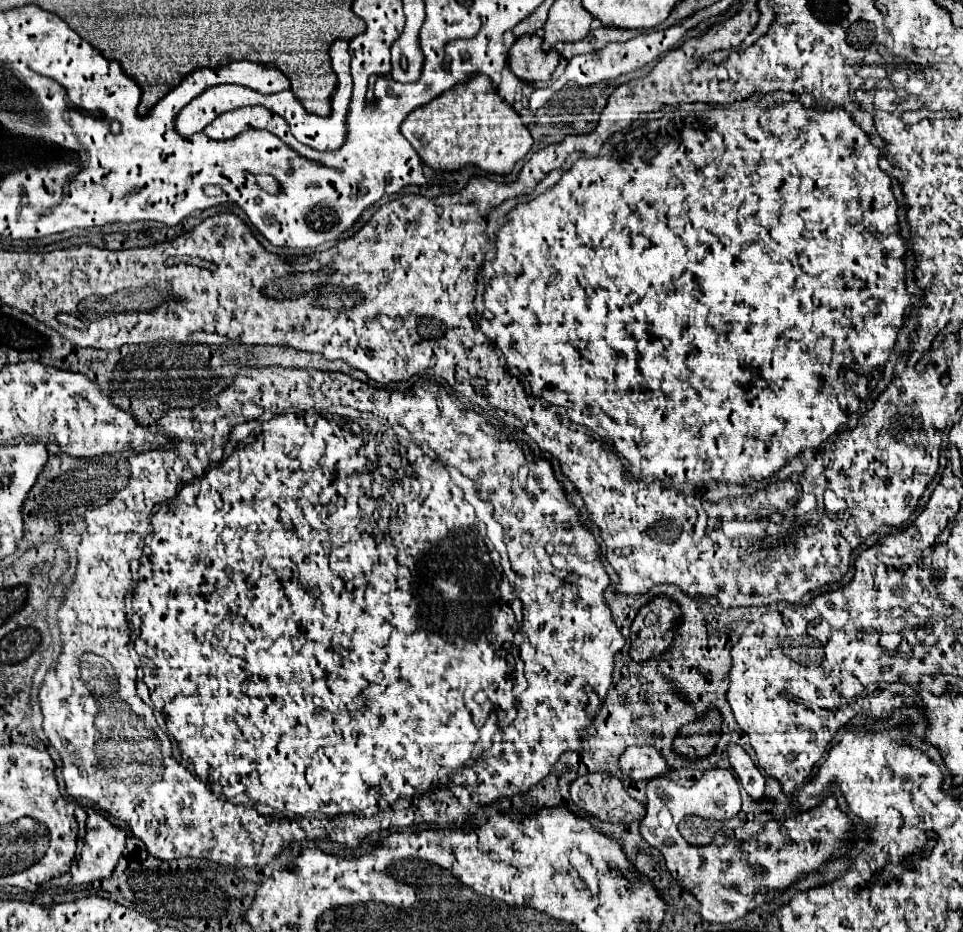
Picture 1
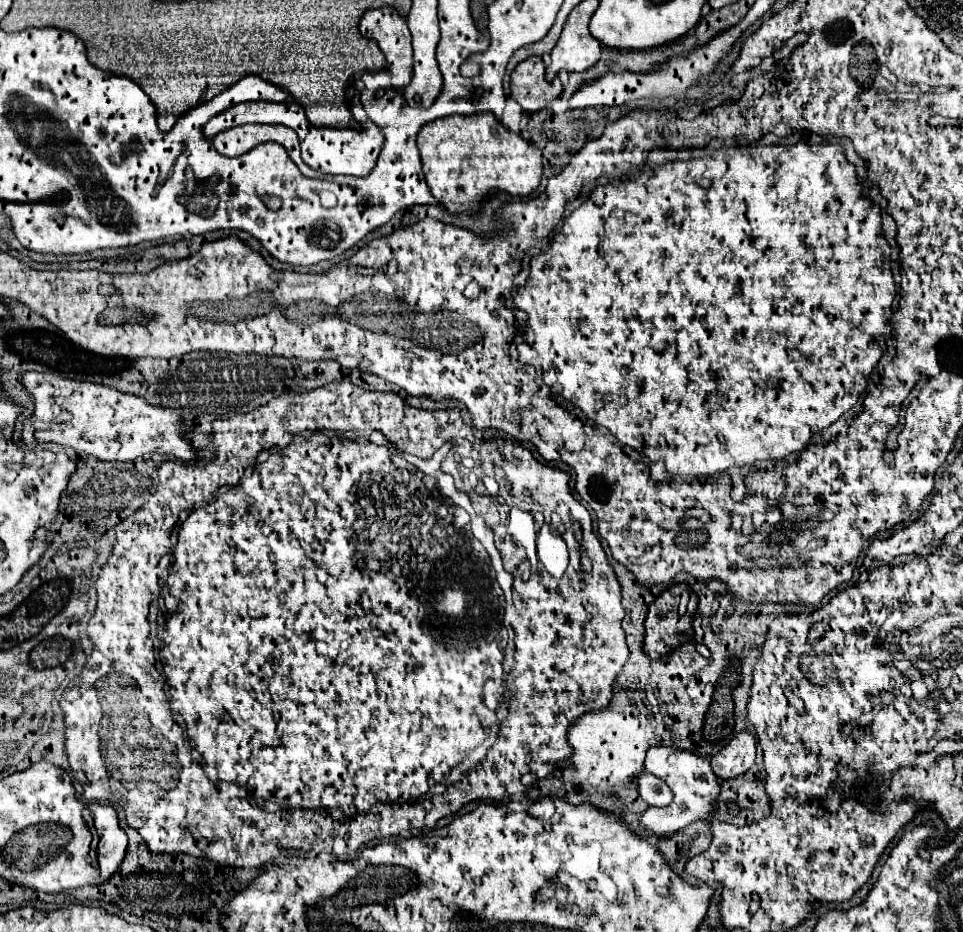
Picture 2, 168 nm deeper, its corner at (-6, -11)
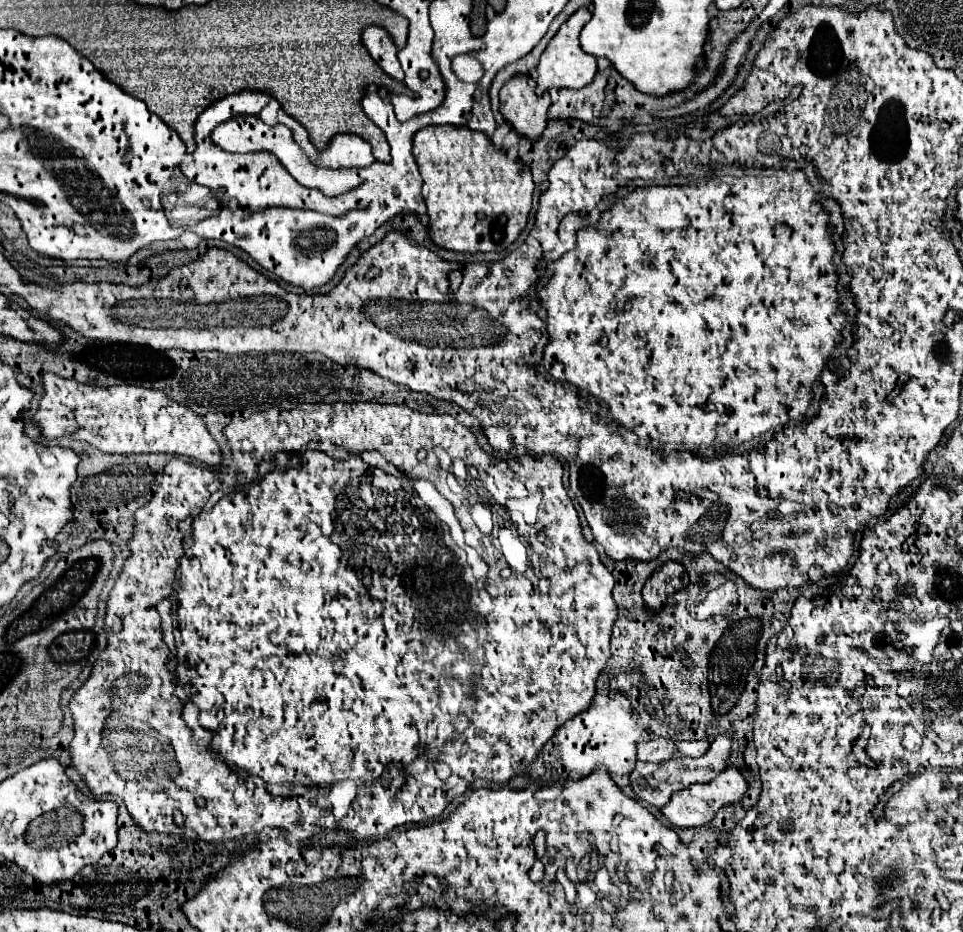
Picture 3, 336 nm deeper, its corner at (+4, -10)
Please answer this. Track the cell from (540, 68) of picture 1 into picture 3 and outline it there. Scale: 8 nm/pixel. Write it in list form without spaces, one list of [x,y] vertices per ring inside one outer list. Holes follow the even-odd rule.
[[[514,77],[500,91],[500,113],[512,129],[526,139],[540,139],[548,125],[550,95],[536,95],[536,83],[530,77]]]

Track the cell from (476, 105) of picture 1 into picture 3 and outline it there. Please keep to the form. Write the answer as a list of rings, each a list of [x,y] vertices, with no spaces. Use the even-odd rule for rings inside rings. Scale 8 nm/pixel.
[[[452,125],[420,129],[414,135],[412,151],[420,167],[420,175],[424,179],[422,195],[428,207],[426,227],[432,243],[448,251],[476,255],[476,253],[502,253],[518,239],[518,235],[528,223],[534,193],[530,169],[522,161],[512,161],[506,155],[506,151],[496,149],[492,141],[484,137],[484,133]]]

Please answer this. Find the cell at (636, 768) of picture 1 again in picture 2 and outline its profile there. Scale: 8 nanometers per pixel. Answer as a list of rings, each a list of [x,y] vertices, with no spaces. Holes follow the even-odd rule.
[[[656,746],[650,748],[646,754],[644,768],[666,782],[666,786],[674,792],[674,802],[666,808],[648,808],[644,814],[638,814],[638,824],[646,828],[650,834],[662,836],[672,834],[688,826],[690,822],[696,822],[700,818],[706,818],[714,810],[714,802],[718,796],[718,780],[716,774],[710,768],[710,762],[702,756],[696,756],[694,752],[676,750],[676,748],[664,748]]]

